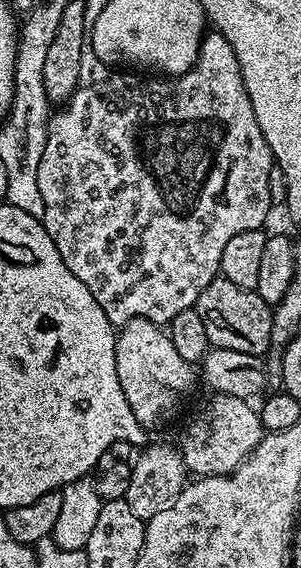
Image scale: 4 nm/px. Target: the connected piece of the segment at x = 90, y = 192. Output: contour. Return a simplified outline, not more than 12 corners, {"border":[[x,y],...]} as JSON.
{"border":[[216,29],[173,78],[86,53],[39,161],[107,321],[196,308],[269,219]]}

